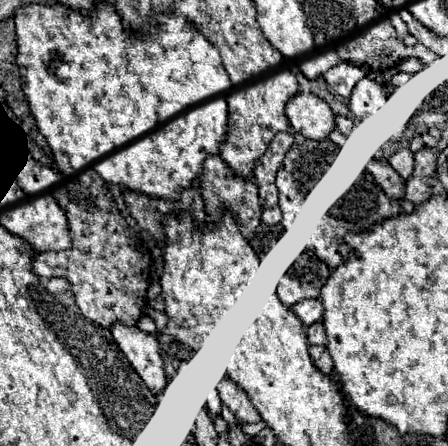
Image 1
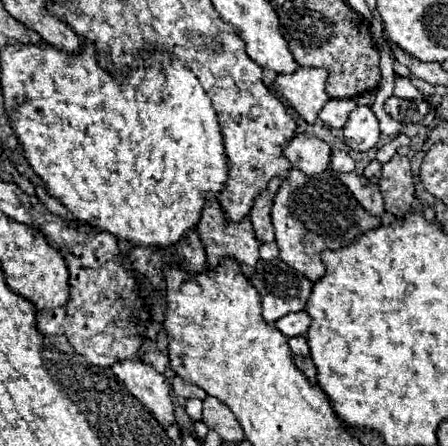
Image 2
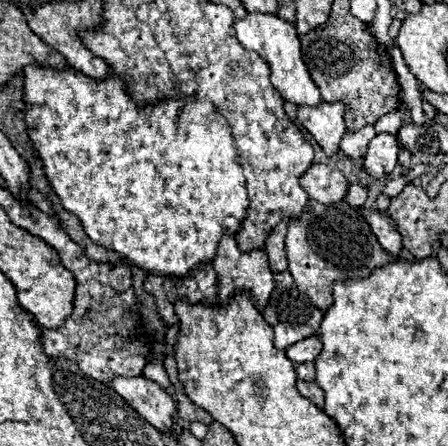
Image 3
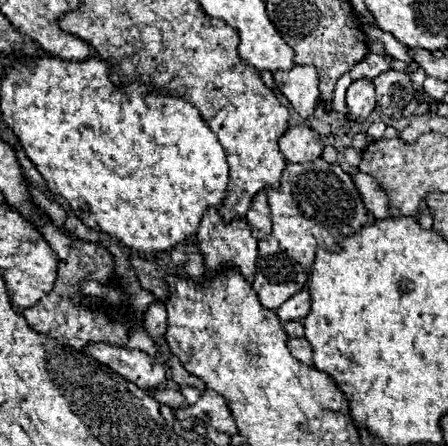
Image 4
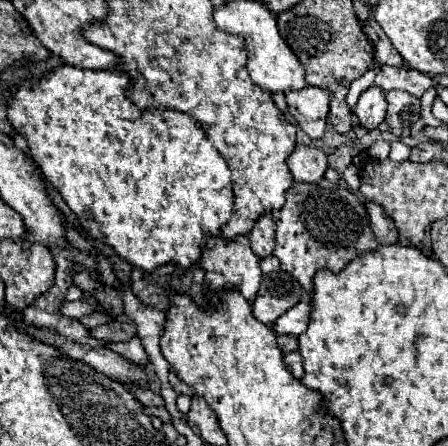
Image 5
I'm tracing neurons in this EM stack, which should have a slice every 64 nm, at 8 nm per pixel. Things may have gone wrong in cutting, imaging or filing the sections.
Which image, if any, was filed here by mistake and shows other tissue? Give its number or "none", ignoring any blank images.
none

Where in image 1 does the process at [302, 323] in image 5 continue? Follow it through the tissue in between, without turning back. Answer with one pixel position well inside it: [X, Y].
[309, 312]

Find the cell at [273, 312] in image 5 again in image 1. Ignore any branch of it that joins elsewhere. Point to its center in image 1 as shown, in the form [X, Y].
[301, 275]

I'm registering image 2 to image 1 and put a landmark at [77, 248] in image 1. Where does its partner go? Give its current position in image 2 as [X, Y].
[82, 300]

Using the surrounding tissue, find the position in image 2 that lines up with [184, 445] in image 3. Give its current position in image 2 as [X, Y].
[181, 422]

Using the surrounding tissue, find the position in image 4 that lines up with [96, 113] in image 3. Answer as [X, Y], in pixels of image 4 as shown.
[67, 88]

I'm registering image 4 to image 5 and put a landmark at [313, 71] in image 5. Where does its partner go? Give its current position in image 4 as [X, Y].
[304, 54]

